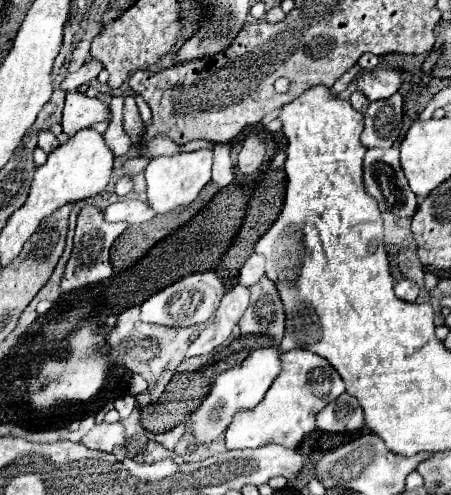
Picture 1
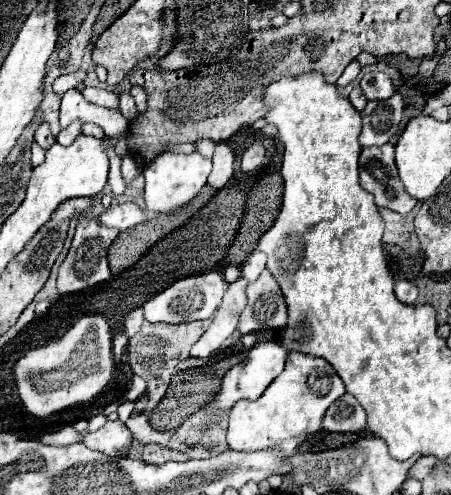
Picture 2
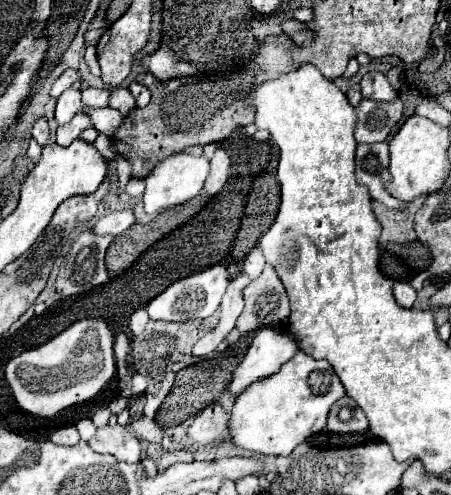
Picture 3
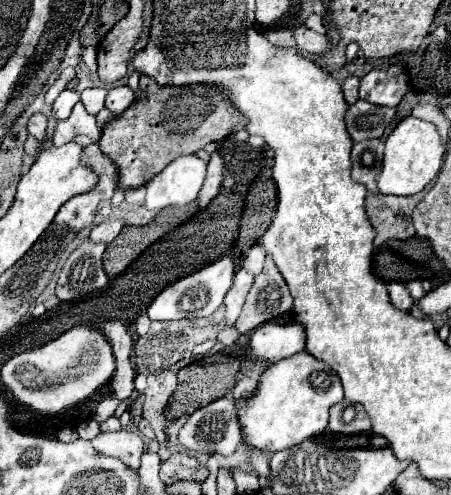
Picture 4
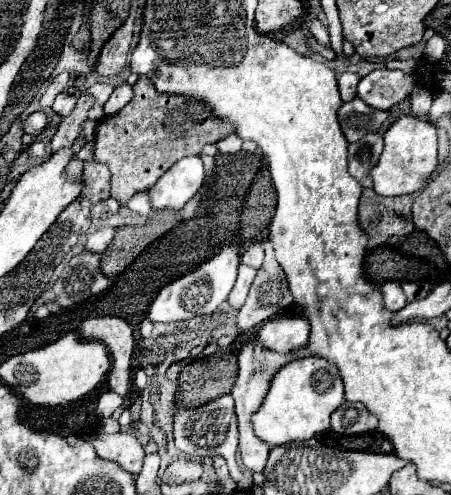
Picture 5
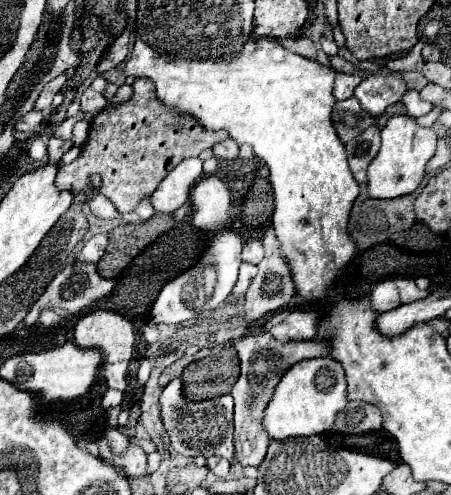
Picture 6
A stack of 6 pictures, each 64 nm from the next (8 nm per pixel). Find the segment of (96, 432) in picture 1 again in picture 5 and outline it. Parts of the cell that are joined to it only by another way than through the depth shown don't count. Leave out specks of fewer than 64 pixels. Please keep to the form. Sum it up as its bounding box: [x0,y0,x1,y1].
[92,432,144,476]

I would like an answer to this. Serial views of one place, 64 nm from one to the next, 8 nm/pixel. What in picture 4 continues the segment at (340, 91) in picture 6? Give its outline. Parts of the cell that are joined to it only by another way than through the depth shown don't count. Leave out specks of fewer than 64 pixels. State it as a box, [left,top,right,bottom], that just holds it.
[342,76,358,104]

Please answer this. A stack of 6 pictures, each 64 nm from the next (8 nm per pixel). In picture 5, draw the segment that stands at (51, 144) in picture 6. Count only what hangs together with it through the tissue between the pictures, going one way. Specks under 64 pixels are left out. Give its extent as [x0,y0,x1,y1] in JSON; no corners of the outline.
[52,96,96,152]

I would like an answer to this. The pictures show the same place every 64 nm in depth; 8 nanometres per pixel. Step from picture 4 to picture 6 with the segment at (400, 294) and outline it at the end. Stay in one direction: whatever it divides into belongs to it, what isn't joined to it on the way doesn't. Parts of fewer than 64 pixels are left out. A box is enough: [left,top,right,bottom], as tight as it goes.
[372,280,398,312]

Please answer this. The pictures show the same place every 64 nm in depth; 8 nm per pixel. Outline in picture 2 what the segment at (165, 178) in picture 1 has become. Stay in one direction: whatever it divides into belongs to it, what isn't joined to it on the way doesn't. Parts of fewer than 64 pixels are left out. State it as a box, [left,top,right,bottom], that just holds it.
[144,152,212,212]

